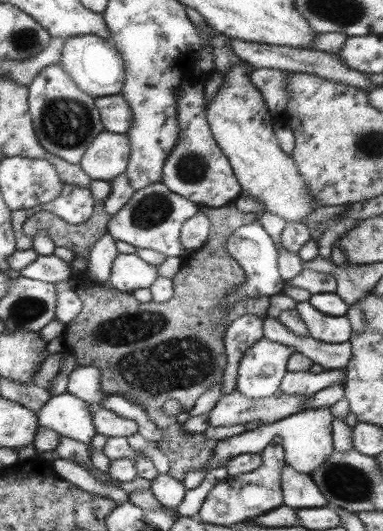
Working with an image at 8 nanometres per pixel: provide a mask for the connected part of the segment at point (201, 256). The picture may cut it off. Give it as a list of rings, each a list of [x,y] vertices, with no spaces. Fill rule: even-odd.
[[[235,202],[219,208],[209,208],[197,205],[197,211],[203,213],[208,220],[208,236],[206,242],[197,251],[190,252],[183,259],[180,269],[172,278],[173,294],[169,300],[162,303],[149,301],[146,303],[135,300],[132,294],[119,292],[105,281],[101,284],[93,283],[83,274],[75,294],[80,297],[82,307],[79,314],[69,321],[62,334],[64,352],[70,353],[77,367],[93,366],[101,372],[101,388],[107,393],[116,395],[125,394],[141,402],[141,408],[146,412],[147,418],[161,430],[163,437],[156,442],[157,449],[168,459],[168,475],[174,480],[182,482],[187,470],[194,470],[202,466],[214,452],[217,439],[207,439],[202,433],[185,433],[181,431],[182,418],[193,408],[195,400],[211,384],[221,382],[226,367],[226,354],[224,351],[225,328],[231,321],[244,314],[255,315],[261,320],[267,315],[271,298],[267,296],[245,296],[237,298],[235,302],[227,302],[227,293],[233,292],[237,285],[245,281],[245,274],[237,262],[227,254],[225,249],[227,236],[240,226],[253,222],[257,215],[253,212],[237,210]],[[219,307],[225,311],[225,318],[221,326],[211,326],[211,309]],[[173,398],[179,402],[181,411],[177,415],[163,413],[163,402]]]

